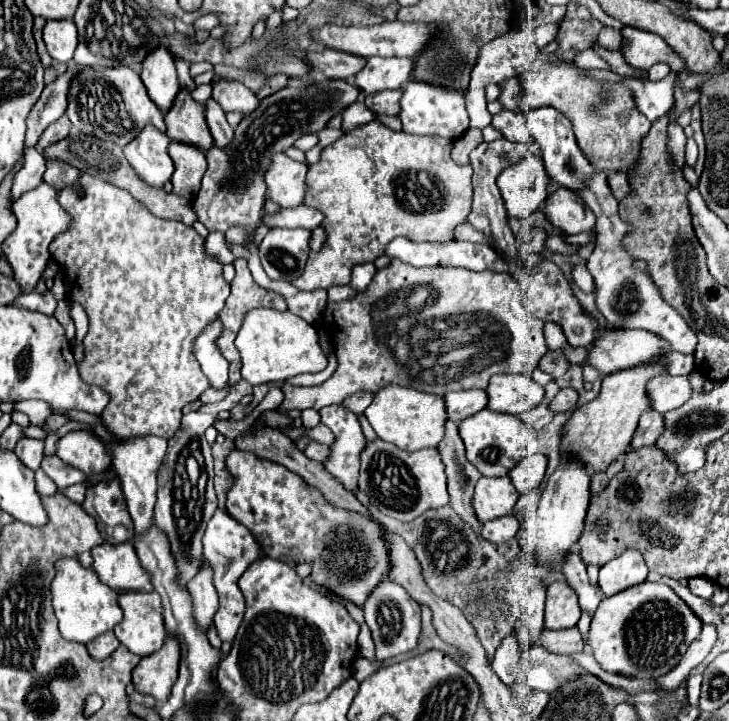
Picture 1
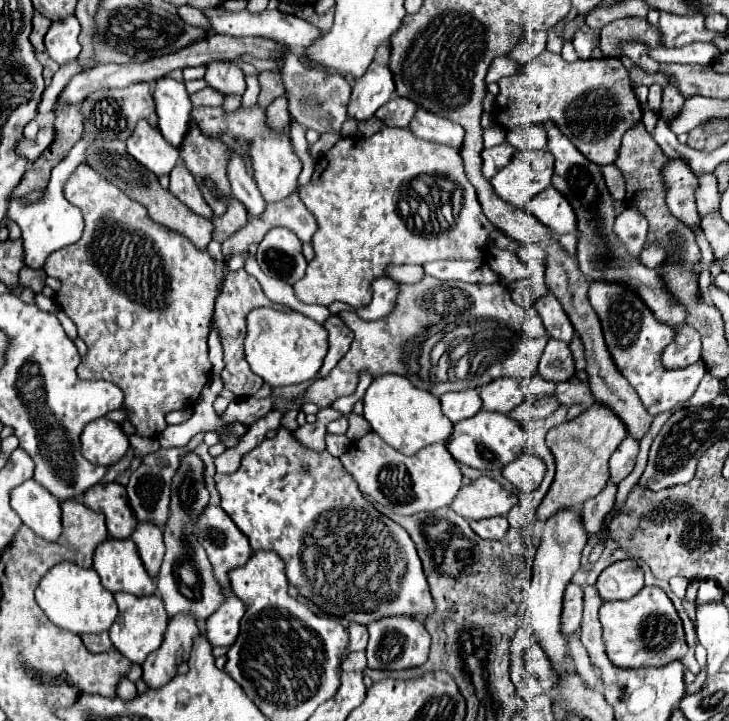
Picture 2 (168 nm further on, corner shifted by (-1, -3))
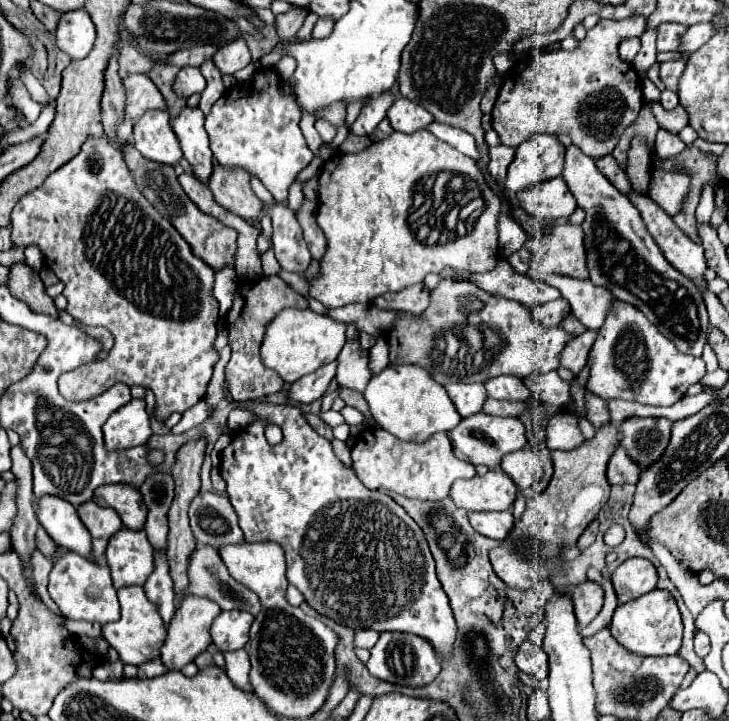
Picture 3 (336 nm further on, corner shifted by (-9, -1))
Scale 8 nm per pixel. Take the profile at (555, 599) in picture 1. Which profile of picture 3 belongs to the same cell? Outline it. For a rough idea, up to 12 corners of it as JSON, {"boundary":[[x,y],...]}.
{"boundary":[[595,581],[573,589],[579,627],[587,627],[603,607],[603,589]]}

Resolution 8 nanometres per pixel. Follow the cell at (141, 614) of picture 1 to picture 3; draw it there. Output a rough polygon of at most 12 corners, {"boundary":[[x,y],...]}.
{"boundary":[[141,587],[117,591],[121,619],[103,625],[121,661],[159,657],[167,637]]}

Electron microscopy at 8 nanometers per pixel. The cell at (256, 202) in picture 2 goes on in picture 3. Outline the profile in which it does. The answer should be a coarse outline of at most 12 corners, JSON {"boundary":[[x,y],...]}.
{"boundary":[[265,203],[273,223],[273,251],[281,269],[303,273],[311,253],[295,213]]}

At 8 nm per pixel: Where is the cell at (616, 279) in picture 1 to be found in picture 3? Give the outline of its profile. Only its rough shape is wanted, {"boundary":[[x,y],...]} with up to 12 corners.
{"boundary":[[615,299],[589,353],[601,399],[673,405],[703,379],[633,305]]}

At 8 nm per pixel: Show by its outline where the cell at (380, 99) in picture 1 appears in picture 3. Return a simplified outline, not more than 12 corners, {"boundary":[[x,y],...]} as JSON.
{"boundary":[[401,97],[387,111],[395,131],[415,133],[433,121],[419,103]]}

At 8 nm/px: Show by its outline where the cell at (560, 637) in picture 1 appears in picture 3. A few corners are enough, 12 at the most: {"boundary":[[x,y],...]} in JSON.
{"boundary":[[529,641],[517,649],[521,671],[547,679],[545,653]]}

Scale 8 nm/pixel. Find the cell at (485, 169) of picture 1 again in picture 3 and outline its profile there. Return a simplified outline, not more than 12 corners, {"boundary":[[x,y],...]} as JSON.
{"boundary":[[515,147],[489,149],[489,173],[505,175],[515,157]]}

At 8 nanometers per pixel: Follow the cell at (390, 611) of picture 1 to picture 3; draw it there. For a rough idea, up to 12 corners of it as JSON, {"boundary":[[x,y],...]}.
{"boundary":[[413,633],[379,635],[367,669],[419,687],[441,671],[435,649]]}

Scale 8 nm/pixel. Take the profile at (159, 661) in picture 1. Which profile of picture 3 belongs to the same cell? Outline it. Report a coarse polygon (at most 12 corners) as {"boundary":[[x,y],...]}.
{"boundary":[[185,597],[167,629],[161,661],[181,671],[213,643],[219,605]]}

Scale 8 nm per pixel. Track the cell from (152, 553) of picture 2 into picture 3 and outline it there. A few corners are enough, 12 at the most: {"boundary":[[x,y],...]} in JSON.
{"boundary":[[155,549],[155,569],[143,589],[163,621],[175,613],[169,561]]}

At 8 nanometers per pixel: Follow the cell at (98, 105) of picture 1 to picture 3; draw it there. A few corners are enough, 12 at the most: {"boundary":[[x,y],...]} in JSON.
{"boundary":[[147,75],[123,81],[123,121],[149,109],[165,111],[165,99]]}

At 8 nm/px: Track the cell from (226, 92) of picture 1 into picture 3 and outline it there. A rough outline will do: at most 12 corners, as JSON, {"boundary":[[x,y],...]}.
{"boundary":[[241,37],[219,47],[213,63],[223,75],[251,63]]}

